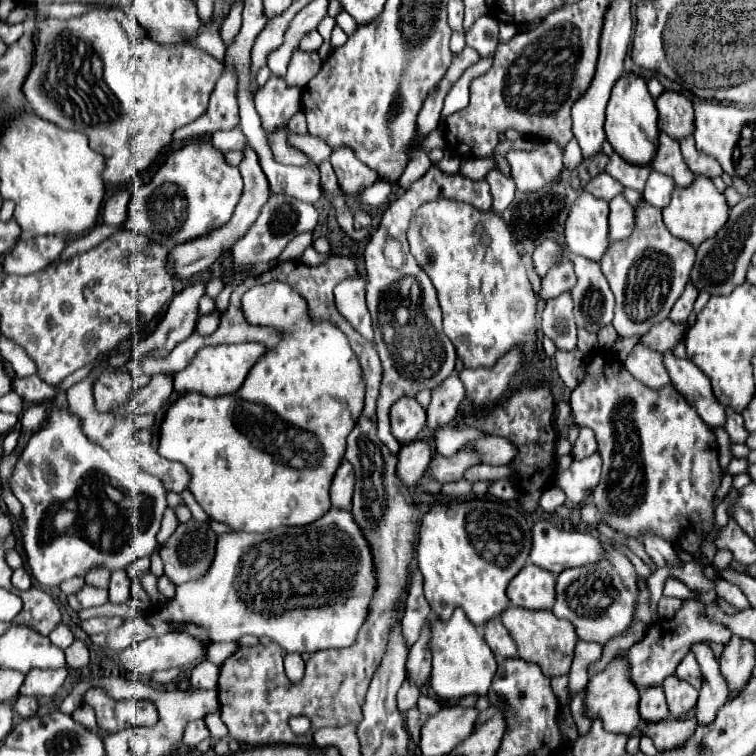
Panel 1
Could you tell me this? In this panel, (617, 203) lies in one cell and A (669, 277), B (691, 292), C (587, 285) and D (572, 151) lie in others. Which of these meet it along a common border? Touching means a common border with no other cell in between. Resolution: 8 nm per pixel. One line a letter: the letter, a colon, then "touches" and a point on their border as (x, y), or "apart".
A: touches (632, 230)
B: apart
C: apart
D: apart

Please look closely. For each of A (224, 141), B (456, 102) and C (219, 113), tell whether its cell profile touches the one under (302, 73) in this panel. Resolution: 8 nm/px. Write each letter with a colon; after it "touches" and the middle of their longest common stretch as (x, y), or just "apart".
A: apart
B: apart
C: apart

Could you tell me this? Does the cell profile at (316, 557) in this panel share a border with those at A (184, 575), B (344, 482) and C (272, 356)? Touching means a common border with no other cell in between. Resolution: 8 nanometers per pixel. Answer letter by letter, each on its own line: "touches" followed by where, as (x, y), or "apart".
A: touches (209, 566)
B: touches (341, 507)
C: touches (283, 525)

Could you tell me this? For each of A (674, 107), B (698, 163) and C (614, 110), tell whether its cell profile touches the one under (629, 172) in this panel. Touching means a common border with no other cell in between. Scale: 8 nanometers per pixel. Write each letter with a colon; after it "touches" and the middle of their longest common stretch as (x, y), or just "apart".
A: apart
B: apart
C: touches (628, 159)

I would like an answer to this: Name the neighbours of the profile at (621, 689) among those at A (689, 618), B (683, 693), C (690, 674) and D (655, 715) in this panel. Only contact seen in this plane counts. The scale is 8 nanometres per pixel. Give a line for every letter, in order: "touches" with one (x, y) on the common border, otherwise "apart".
A: touches (627, 674)
B: apart
C: apart
D: touches (638, 706)

